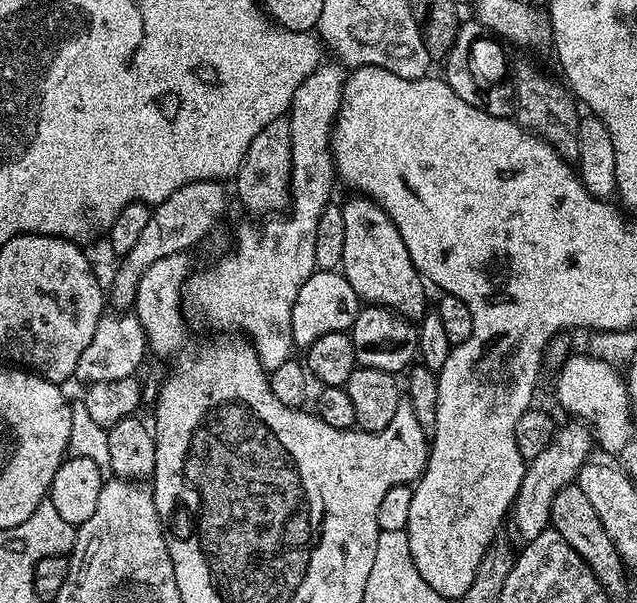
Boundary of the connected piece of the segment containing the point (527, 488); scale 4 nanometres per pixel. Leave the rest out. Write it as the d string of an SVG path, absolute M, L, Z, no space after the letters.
M568 422L556 429L553 441L535 459L528 461L525 477L519 486L517 499L513 501L512 509L507 517L508 527L513 527L513 536L518 545L524 546L539 538L550 527L549 515L551 502L555 502L555 494L563 490L568 484L574 483L580 468L590 459L591 433L580 422Z

